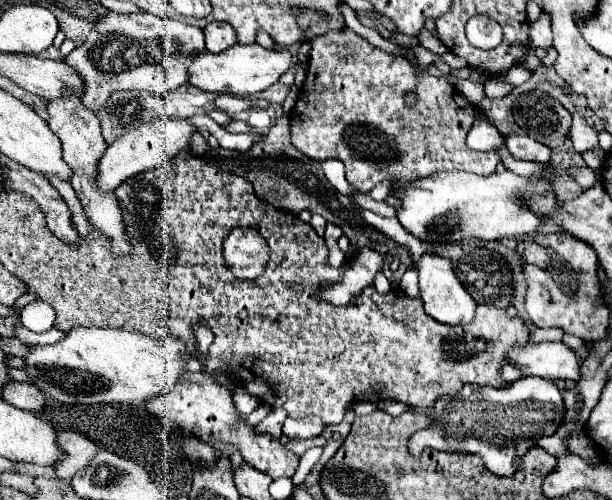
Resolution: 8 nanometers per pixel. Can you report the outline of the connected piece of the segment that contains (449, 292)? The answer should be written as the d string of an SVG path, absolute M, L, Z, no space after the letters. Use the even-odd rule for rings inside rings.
M425 253L425 257L421 257L421 261L419 261L419 290L425 313L433 319L437 319L439 323L465 325L465 323L473 321L477 303L473 301L473 297L463 289L463 285L455 277L453 267L451 267L451 259Z

